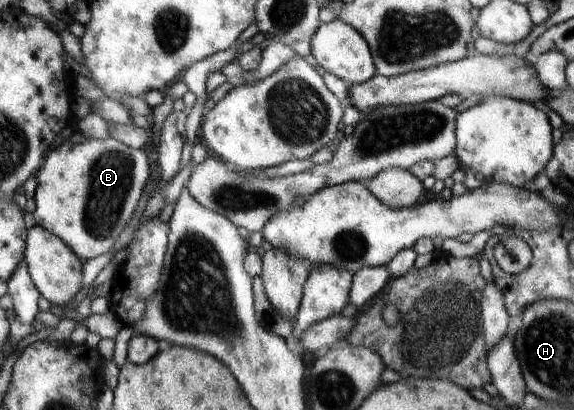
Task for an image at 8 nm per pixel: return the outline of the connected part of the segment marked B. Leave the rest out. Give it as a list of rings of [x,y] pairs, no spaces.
[[[81,136],[80,143],[72,143],[70,140],[65,140],[62,145],[55,147],[55,149],[47,155],[47,159],[45,159],[43,167],[41,167],[39,169],[39,173],[37,173],[37,189],[35,189],[34,197],[37,209],[35,213],[31,215],[25,213],[24,219],[27,223],[27,227],[31,227],[31,225],[35,223],[43,227],[45,230],[48,230],[50,233],[53,233],[58,239],[61,239],[74,252],[74,254],[78,256],[79,259],[83,258],[91,260],[92,258],[97,258],[98,256],[109,252],[113,248],[113,245],[117,242],[120,234],[132,217],[138,201],[141,199],[144,186],[146,186],[147,181],[150,180],[150,166],[147,148],[132,149],[131,147],[128,147],[127,145],[124,145],[112,138],[103,140],[88,138],[84,140],[83,138],[84,137]]]

